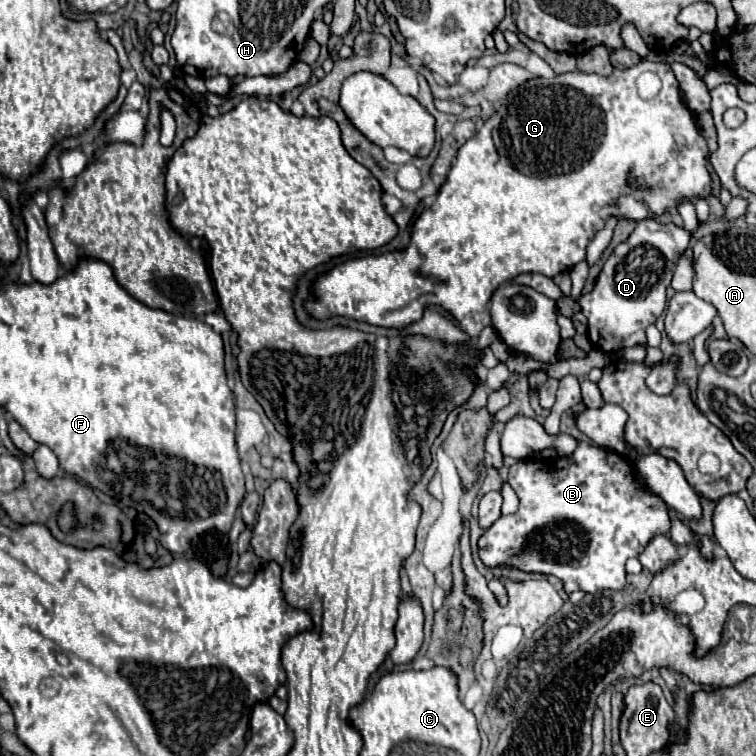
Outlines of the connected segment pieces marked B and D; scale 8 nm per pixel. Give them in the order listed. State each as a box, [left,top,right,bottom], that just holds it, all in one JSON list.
[[480,442,670,592],[578,218,690,352]]

